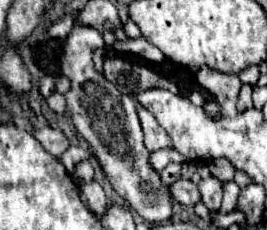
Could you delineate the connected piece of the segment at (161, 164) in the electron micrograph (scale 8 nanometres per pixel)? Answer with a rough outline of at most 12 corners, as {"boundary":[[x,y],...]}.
{"boundary":[[177,150],[153,152],[149,164],[163,170],[169,162],[185,163]]}

